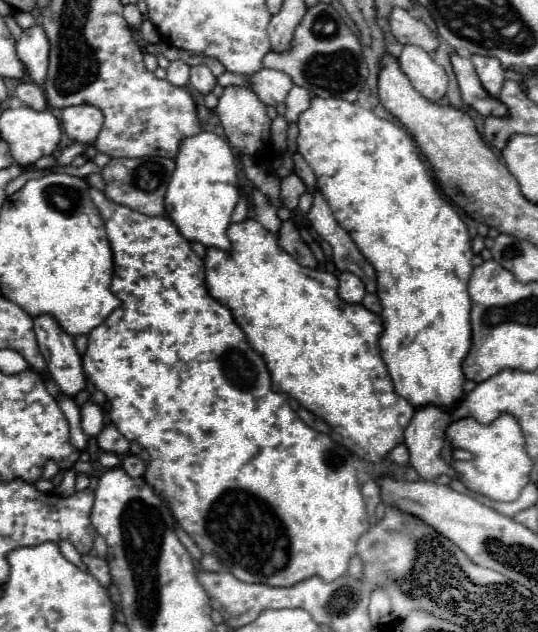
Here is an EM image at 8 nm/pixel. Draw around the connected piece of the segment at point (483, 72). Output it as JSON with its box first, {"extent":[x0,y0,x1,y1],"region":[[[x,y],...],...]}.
{"extent":[470,55,504,97],"region":[[[472,55],[470,61],[474,63],[476,67],[476,73],[484,85],[484,89],[496,97],[500,95],[500,89],[504,85],[504,67],[500,65],[498,59],[492,59],[492,57],[482,57],[482,55]]]}

